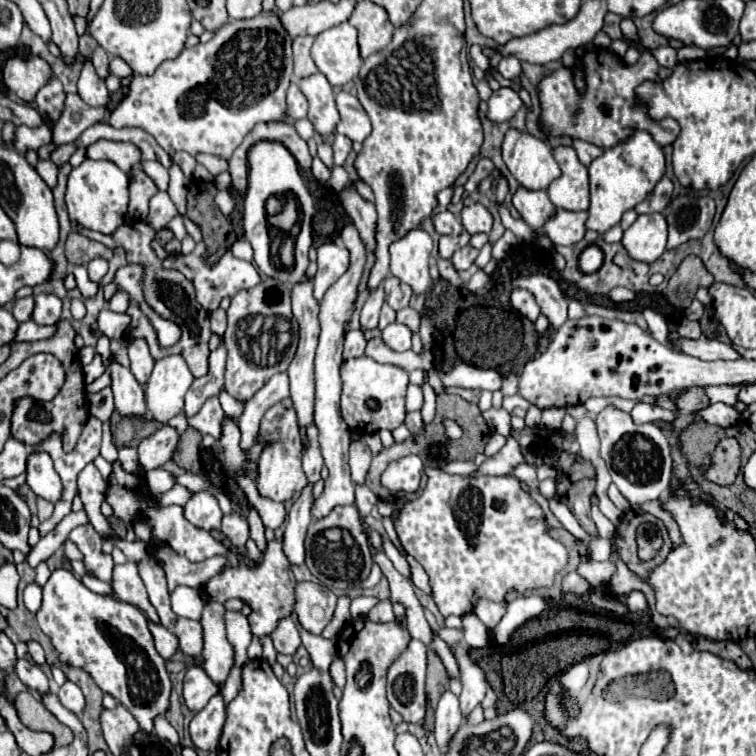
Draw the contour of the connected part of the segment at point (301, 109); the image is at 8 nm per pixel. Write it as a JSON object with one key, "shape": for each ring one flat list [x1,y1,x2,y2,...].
{"shape":[[296,82,290,84,288,94,286,94,286,102,288,102,288,116,292,120,300,120,306,118,308,112,308,102,304,100,304,94,300,92,300,88,296,86]]}

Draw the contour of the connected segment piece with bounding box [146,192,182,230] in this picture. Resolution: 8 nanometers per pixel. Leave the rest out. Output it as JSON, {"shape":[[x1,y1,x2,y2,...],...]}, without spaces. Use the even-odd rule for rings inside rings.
{"shape":[[158,192,152,200,150,200,150,214,146,218,146,222,154,228,160,230,164,228,174,216,182,216,178,212,178,208,174,206,174,202,170,200,168,192]]}

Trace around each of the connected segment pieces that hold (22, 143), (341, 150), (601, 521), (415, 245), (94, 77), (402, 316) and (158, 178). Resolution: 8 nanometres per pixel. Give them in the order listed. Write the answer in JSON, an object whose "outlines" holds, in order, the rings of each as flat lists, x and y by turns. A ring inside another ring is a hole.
{"outlines":[[[18,126,14,130,14,148,24,156,28,150,38,150,40,146,48,144,52,140,52,130,50,128,28,128,28,126]],[[336,134,332,148,334,148,334,162,336,162,336,166,342,166,344,160,346,160,346,156,348,156,350,150,352,150,352,140,348,140,348,138,342,136,342,134]],[[592,496,592,498,590,498,590,504,592,504,590,516,592,516,592,520,594,520,596,528,598,528,598,536,600,536,600,538,612,538,614,532,616,532,616,528,614,528,614,524,598,510,598,498]],[[416,228,416,232,408,232,404,240,396,240,390,248,392,276,400,278,408,284,416,296,426,294,430,290,430,274,428,274,428,258,432,250,432,238]],[[86,60,80,80,78,80,78,96,90,104,90,106,106,106,108,102,108,90,104,80,94,72,92,62]],[[402,308,396,312,396,320,406,324,412,332,418,332,418,326,420,326,420,314,412,308]],[[144,160,140,166,154,180,154,184,158,186,158,190,166,190,168,188,168,170,160,162,156,162,156,160]]]}

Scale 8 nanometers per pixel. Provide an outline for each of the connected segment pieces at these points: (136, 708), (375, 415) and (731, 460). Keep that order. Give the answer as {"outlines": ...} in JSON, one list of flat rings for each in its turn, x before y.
{"outlines":[[[56,568,44,584,44,602,36,618,64,664,84,668,102,692,112,694,136,716,140,728,152,732,152,718,168,710,172,682,164,658,154,648,146,618,136,606,94,594,70,570]],[[360,356,342,364,342,382,342,416,352,432,372,434,384,428,394,430,404,422,404,396,408,386,408,374,404,368,380,364,368,356]],[[724,438,712,454,712,462,706,468,706,476,716,484,732,484,736,480,738,470,740,470,740,446,732,438]]]}

